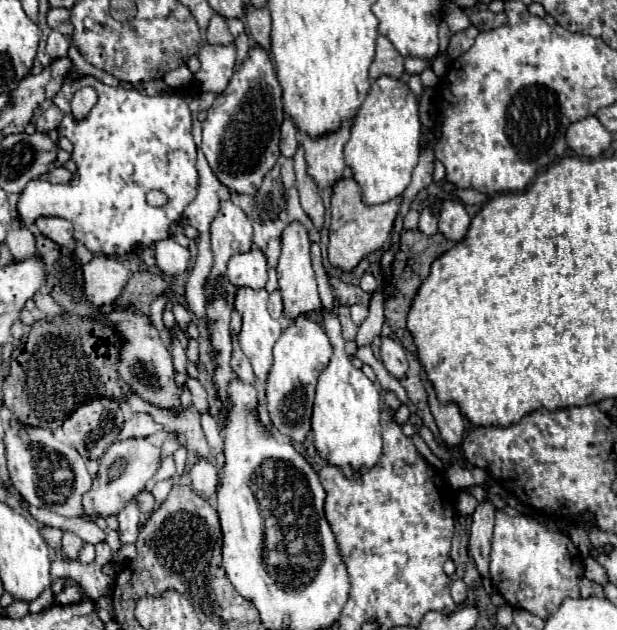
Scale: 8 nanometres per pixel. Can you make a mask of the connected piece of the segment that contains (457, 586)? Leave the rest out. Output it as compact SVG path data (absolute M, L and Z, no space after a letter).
M460 578L452 580L450 590L452 590L452 598L454 598L454 602L456 602L458 606L460 606L460 604L466 600L466 596L468 596L468 586L466 586Z

